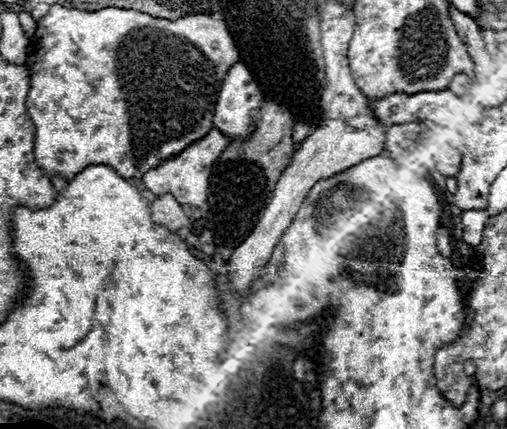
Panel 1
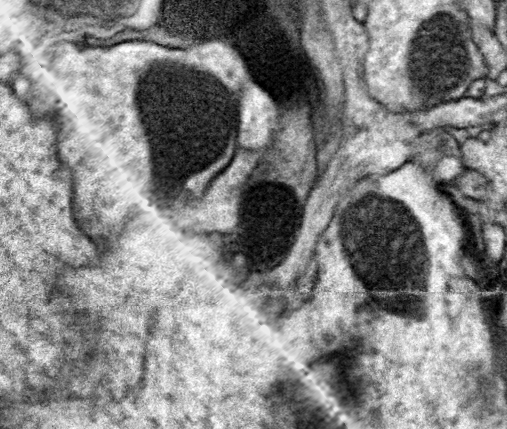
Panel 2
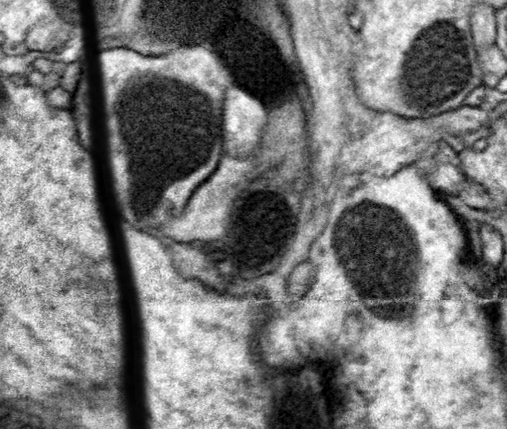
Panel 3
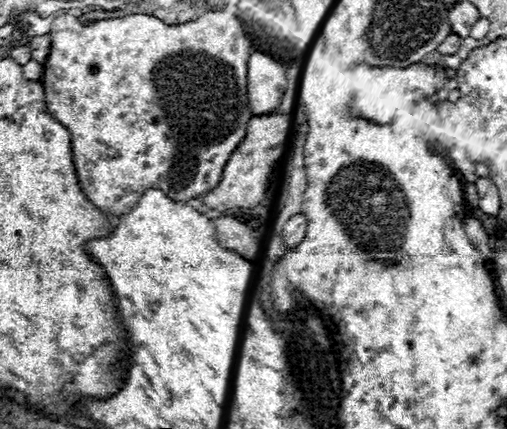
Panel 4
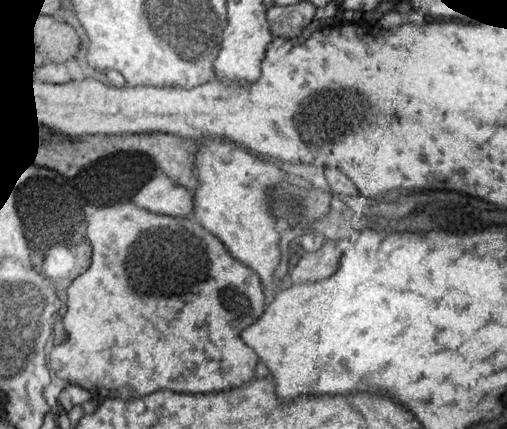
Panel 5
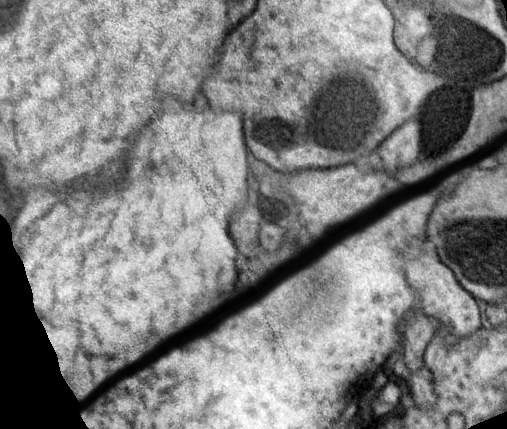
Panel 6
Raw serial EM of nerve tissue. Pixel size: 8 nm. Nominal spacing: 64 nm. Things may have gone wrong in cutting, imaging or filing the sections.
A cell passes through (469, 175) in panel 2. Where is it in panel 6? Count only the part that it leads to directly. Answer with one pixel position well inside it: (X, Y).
(421, 385)

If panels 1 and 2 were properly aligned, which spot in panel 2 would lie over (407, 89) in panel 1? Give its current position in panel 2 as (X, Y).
(426, 99)

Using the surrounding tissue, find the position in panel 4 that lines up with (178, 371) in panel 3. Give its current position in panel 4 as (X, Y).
(223, 339)

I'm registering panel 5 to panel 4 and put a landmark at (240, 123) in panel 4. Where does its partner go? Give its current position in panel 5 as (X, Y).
(201, 233)

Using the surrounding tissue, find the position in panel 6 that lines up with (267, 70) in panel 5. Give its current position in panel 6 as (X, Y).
(394, 277)

